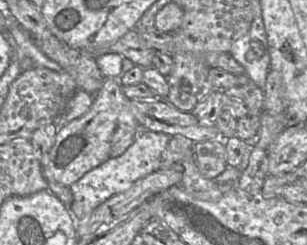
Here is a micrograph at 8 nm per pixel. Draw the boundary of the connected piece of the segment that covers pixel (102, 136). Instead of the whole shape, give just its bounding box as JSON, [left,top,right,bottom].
[41,78,142,186]

